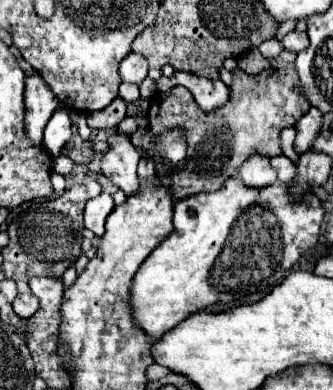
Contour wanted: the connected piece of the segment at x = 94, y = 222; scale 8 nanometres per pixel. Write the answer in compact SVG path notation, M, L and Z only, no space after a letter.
M100 193L98 197L90 199L84 209L84 225L90 229L96 237L104 235L104 221L114 209L114 201L110 193Z

